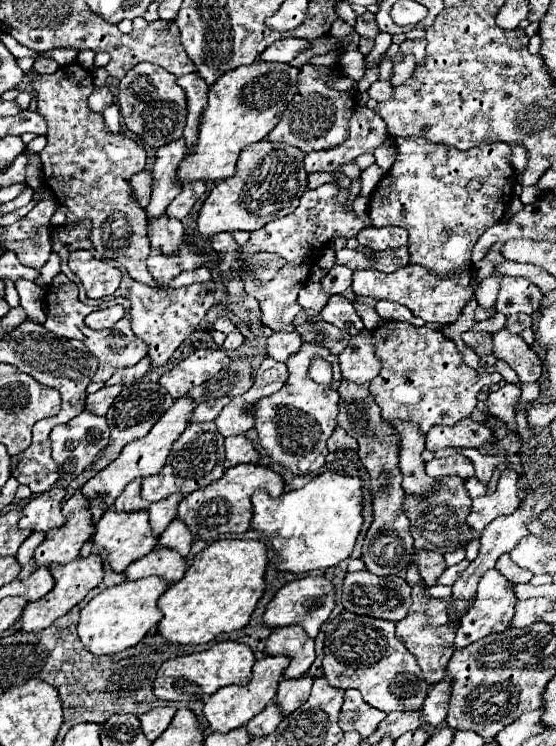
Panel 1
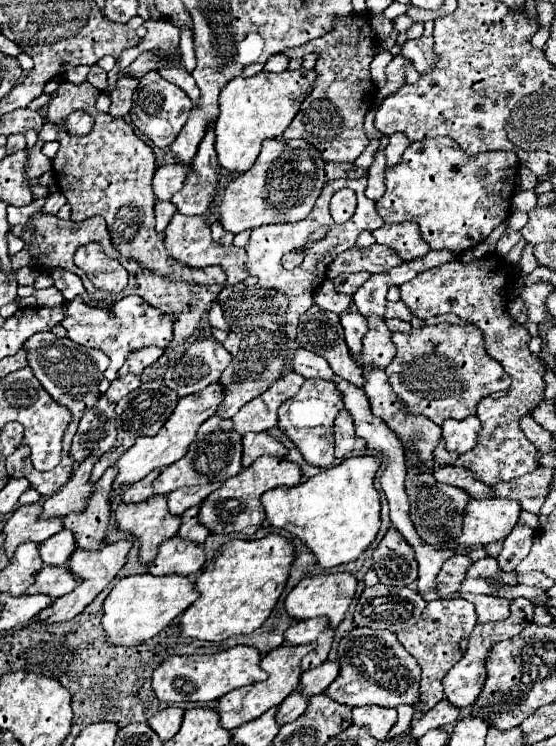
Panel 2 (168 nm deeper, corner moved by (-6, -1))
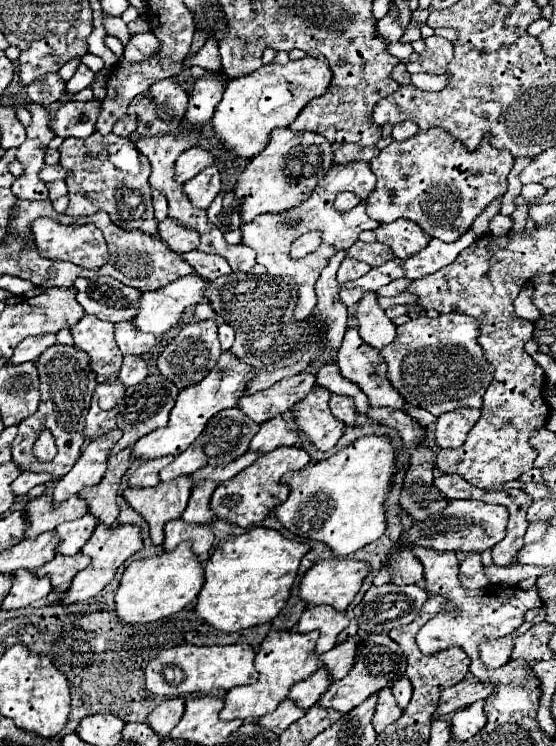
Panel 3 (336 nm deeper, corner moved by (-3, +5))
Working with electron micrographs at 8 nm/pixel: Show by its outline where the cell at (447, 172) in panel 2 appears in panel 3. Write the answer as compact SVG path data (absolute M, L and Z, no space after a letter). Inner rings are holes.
M430 128L406 142L392 142L370 160L376 188L366 200L366 212L378 222L408 218L432 238L456 242L470 230L476 216L506 192L506 178L512 164L514 158L506 150L480 144L480 148L468 152L464 144L446 130Z

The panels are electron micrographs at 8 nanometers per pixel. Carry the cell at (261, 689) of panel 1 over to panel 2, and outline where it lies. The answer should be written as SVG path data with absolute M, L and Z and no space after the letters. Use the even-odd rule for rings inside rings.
M315 642L313 644L303 644L303 646L279 646L271 652L267 652L261 660L261 668L269 674L269 678L265 682L257 682L257 684L251 684L247 688L239 688L239 690L233 690L231 694L225 694L219 700L221 726L227 728L227 730L235 730L241 724L259 718L269 708L279 706L293 690L299 688L299 680L301 680L301 674L303 674L301 658L305 654L309 654L313 648L315 648Z

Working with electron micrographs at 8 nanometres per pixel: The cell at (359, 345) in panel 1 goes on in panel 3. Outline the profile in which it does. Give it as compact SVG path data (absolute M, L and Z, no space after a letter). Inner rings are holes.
M368 292L360 302L356 310L356 320L358 320L358 330L362 340L372 346L372 348L386 348L388 342L394 340L396 336L396 326L392 320L384 314L384 310L376 302L376 294Z

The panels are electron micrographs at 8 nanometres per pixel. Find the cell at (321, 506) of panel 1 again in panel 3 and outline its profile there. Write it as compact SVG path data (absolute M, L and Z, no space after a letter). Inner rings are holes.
M364 436L358 438L352 446L342 448L336 456L322 460L318 464L308 464L300 472L288 472L284 476L284 484L290 488L288 500L276 506L276 518L284 528L290 532L324 542L334 556L348 556L366 544L378 540L386 530L386 516L384 516L384 500L390 486L390 478L396 472L394 466L394 448L386 436Z

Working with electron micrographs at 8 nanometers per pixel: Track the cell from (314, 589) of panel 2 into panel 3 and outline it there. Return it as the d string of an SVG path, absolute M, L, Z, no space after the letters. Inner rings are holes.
M322 560L300 582L300 600L306 604L330 604L344 612L360 590L370 566L362 560Z

